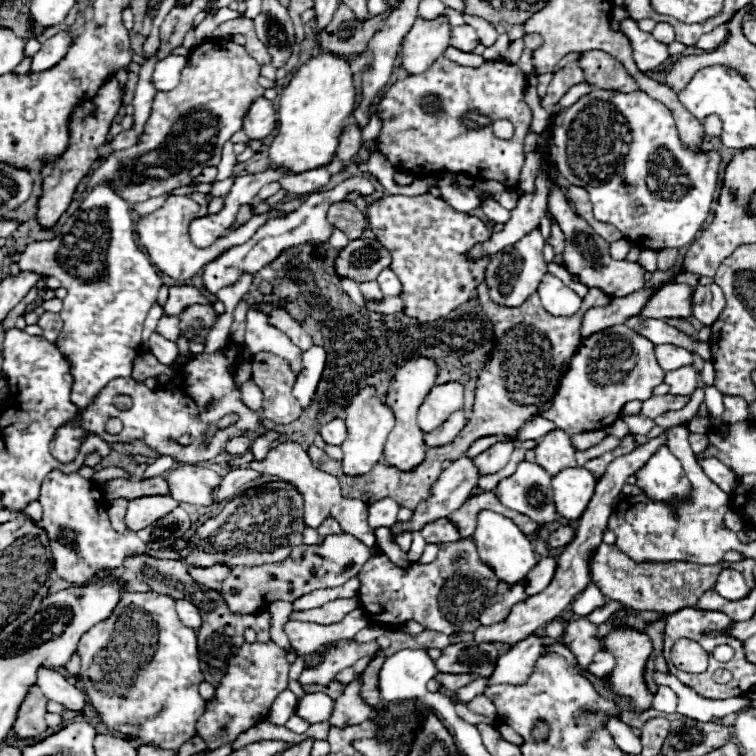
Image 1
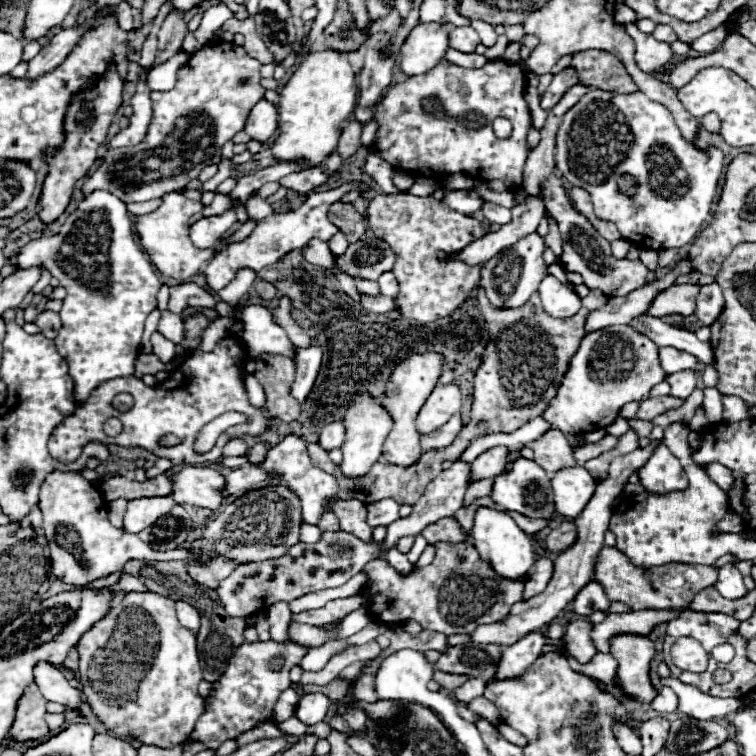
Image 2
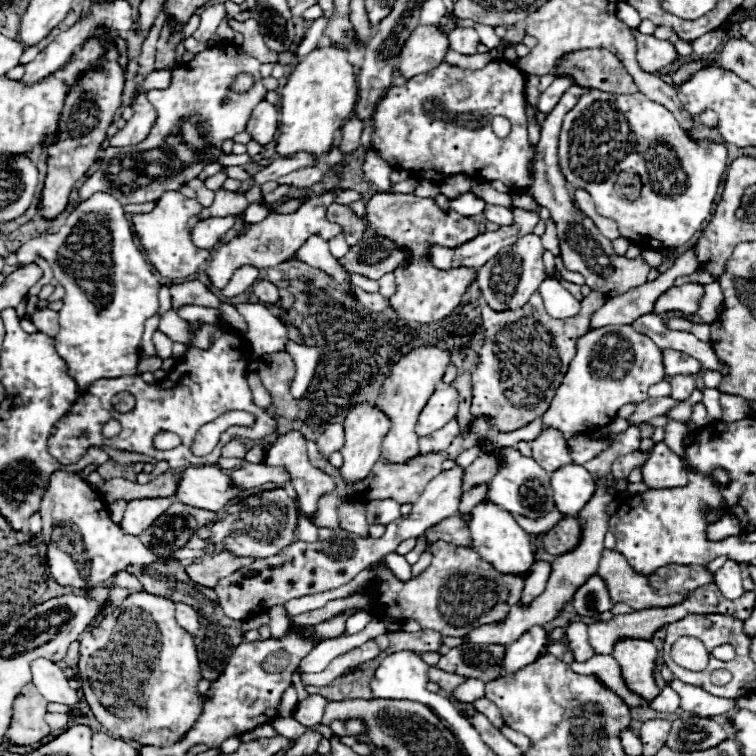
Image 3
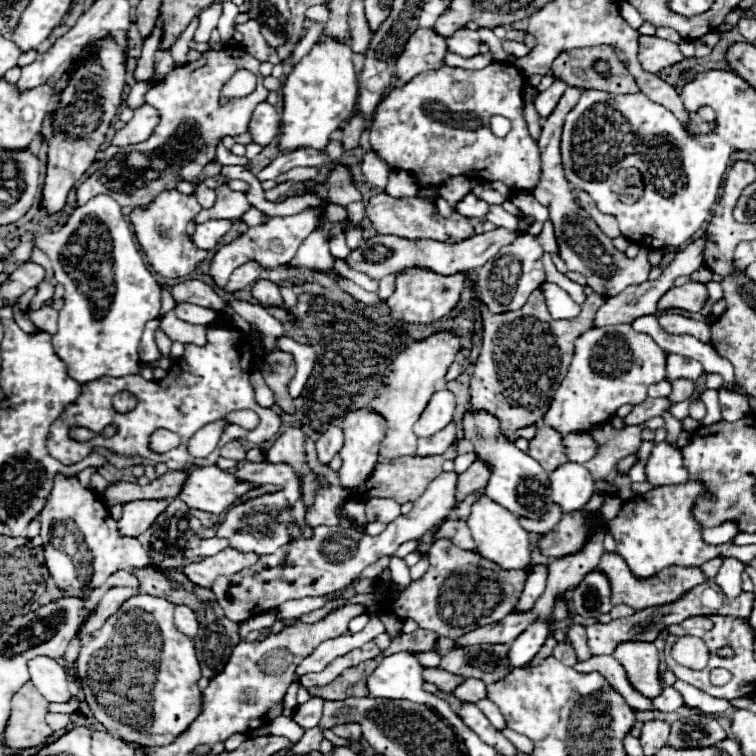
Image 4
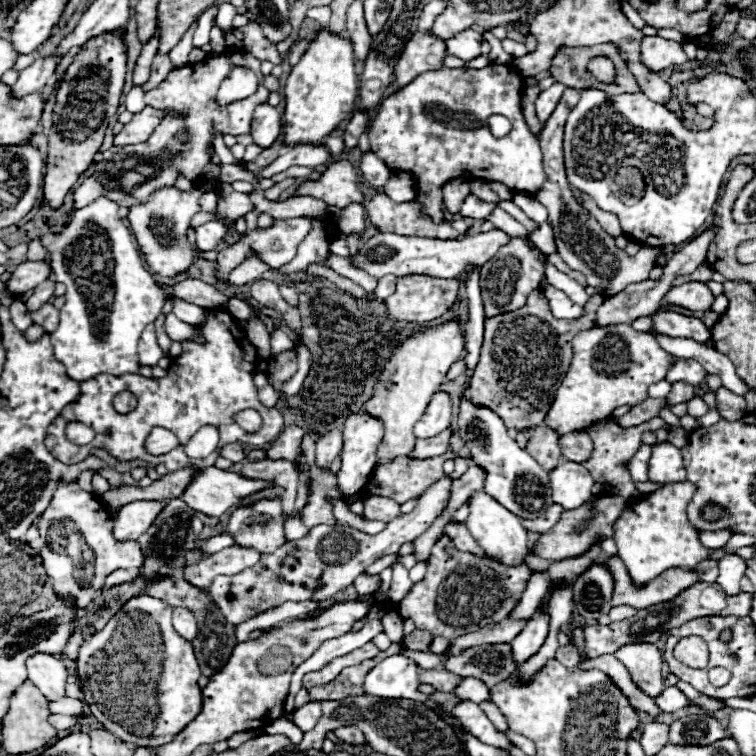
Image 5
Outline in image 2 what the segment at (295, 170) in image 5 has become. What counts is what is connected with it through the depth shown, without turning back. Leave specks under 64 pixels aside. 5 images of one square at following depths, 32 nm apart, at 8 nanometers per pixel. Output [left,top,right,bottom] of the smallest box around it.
[280,166,328,192]

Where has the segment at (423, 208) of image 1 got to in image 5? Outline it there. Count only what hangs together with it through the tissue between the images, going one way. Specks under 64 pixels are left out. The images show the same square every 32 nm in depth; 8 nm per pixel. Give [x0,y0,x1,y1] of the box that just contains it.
[366,194,468,322]

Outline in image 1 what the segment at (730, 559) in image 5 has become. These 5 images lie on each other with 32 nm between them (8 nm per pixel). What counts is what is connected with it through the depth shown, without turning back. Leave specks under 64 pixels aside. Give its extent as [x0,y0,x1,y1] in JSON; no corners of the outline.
[714,568,750,600]

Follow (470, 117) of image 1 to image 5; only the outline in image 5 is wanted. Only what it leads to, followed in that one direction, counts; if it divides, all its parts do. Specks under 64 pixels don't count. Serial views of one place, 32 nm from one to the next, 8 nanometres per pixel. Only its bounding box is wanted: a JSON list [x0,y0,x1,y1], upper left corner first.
[368,64,546,224]

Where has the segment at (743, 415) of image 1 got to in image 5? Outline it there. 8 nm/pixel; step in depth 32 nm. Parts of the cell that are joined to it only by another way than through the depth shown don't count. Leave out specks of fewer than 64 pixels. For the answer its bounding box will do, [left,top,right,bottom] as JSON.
[714,386,748,420]

